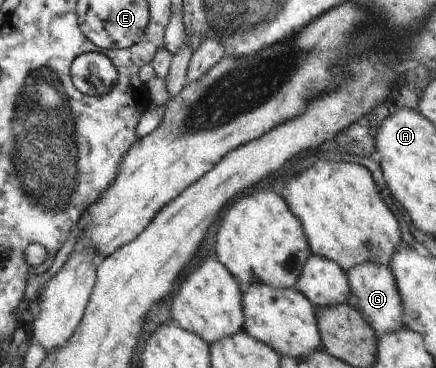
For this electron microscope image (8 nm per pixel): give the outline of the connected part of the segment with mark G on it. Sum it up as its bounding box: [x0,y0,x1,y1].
[347,264,406,334]

